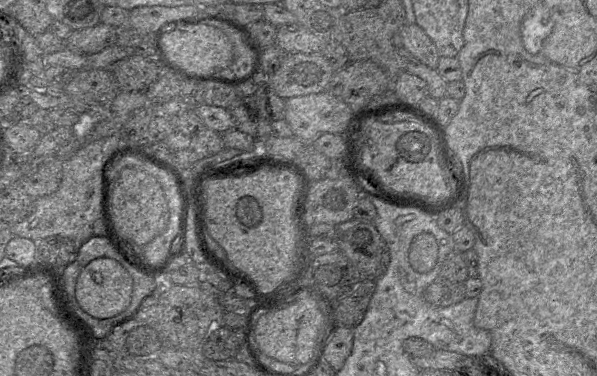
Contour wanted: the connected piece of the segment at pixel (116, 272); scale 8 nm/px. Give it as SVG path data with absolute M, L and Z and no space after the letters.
M96 258L84 267L76 282L76 302L85 313L96 319L113 318L124 312L131 303L133 279L116 260Z

